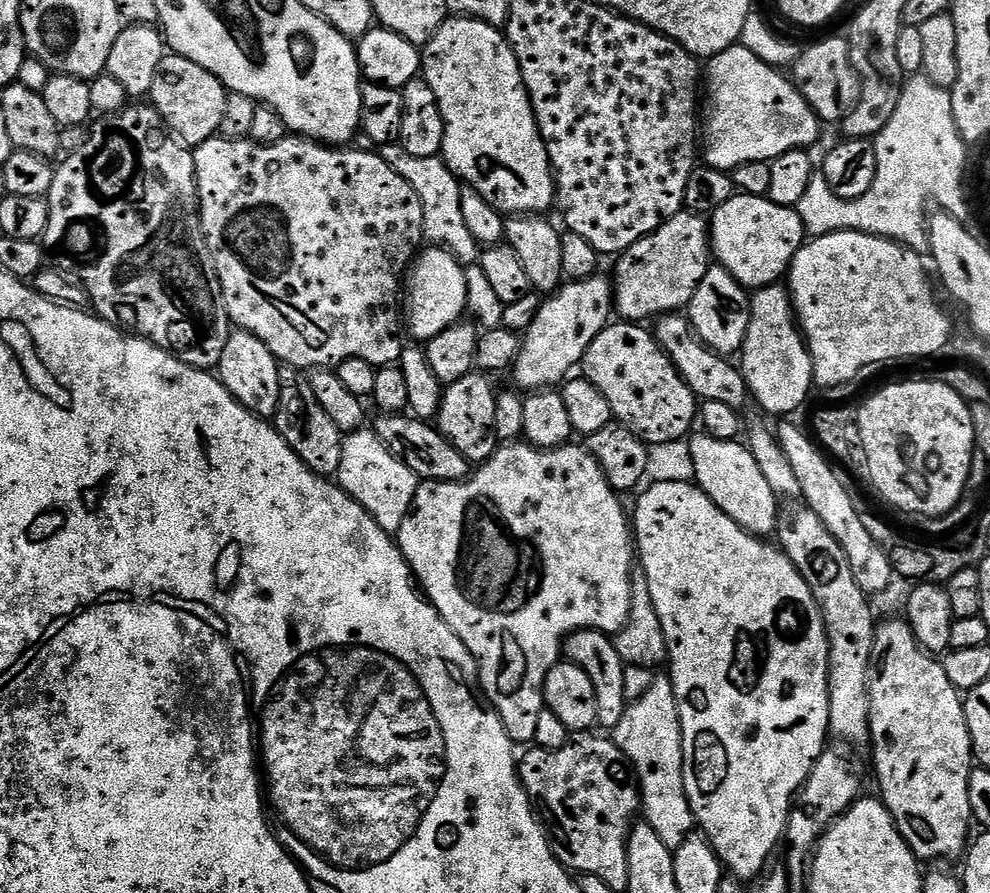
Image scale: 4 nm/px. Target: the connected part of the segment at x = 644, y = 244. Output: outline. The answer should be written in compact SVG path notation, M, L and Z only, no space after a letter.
M681 210L658 230L619 253L612 286L615 315L624 322L652 322L687 309L694 290L702 282L707 260L710 260L709 221L697 212Z

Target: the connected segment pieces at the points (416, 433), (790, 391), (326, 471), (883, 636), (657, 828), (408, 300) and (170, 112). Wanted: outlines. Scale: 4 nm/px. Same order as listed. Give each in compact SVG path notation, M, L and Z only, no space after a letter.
M380 414L377 417L375 434L421 481L450 482L468 479L470 461L445 438L439 427L427 420L418 420L411 414Z
M777 282L769 284L767 288L758 288L751 293L750 326L746 330L744 347L738 353L738 367L744 376L748 387L749 397L754 401L761 413L772 416L788 418L791 412L796 412L808 400L808 395L814 389L812 379L812 359L808 353L808 345L803 332L796 323L796 309L792 307L792 298L788 295L787 287Z
M284 366L280 369L280 393L274 427L286 446L290 446L290 450L302 458L302 462L315 476L332 478L337 475L345 433L340 432L326 411L322 410L321 403L314 398L308 376L299 368Z
M907 619L888 620L876 629L876 641L872 647L870 667L868 667L868 697L870 698L870 718L868 719L868 730L870 733L870 749L872 748L872 764L876 767L876 780L880 783L879 799L884 801L888 813L894 818L896 828L902 834L904 841L910 846L910 850L916 855L917 860L948 860L951 856L959 857L967 849L970 843L968 836L968 824L973 823L972 811L970 810L970 794L968 793L968 779L974 767L972 754L972 739L964 713L964 702L962 693L946 678L946 670L943 663L938 662L935 655L924 651L924 647L914 638Z
M657 673L653 677L650 688L646 690L646 694L642 694L642 698L631 701L631 703L627 705L622 714L622 722L618 722L618 726L611 729L610 739L616 743L618 750L624 755L624 759L628 761L628 767L632 769L634 783L640 790L640 806L642 809L643 823L648 824L650 830L654 830L654 834L658 834L658 838L662 838L662 843L669 848L672 853L676 852L678 846L682 846L682 842L686 842L686 838L693 835L697 823L696 817L693 816L692 811L690 810L690 802L686 798L686 786L684 785L684 751L682 750L682 726L680 725L680 719L678 718L678 702L674 698L674 686L671 677L667 673Z
M428 246L412 261L407 273L406 283L402 288L402 316L406 321L406 332L413 336L413 341L427 342L442 334L451 324L461 323L467 306L467 286L465 265L450 255L445 248Z
M165 54L158 62L158 74L154 74L154 86L150 93L151 107L160 115L163 127L185 146L195 146L213 139L222 126L222 114L226 114L228 89L210 70L202 70L198 62L175 54Z

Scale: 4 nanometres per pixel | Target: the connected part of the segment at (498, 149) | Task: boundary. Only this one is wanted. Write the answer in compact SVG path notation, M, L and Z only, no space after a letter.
M469 16L445 20L431 42L423 45L422 79L434 90L438 110L442 110L442 159L461 185L474 189L494 210L508 218L547 213L547 208L551 209L556 202L556 177L546 154L546 142L534 118L518 58L508 44L507 35Z

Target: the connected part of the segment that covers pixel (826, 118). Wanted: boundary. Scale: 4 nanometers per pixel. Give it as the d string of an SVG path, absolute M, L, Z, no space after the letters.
M843 35L832 36L829 40L820 40L809 48L805 47L795 64L791 65L790 76L802 98L825 125L843 122L852 113L860 97L860 79L850 62L848 41Z

